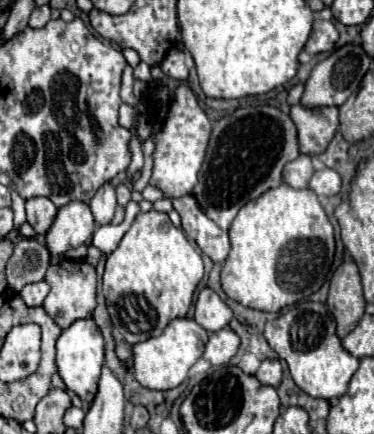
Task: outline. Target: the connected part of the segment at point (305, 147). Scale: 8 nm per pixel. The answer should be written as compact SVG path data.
M292 105L290 117L298 129L300 151L306 155L320 155L326 151L338 127L338 107L302 107Z

